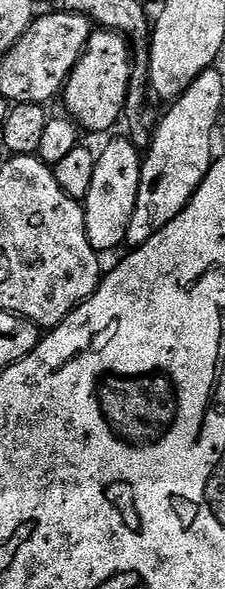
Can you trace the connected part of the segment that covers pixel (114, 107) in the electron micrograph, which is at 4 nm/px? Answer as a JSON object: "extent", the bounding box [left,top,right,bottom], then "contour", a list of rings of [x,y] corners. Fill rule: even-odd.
{"extent":[63,31,133,132],"contour":[[[90,31],[85,52],[74,66],[63,89],[64,111],[84,131],[86,128],[89,132],[105,132],[108,128],[115,127],[117,119],[122,119],[132,76],[133,58],[129,41],[118,32]]]}

